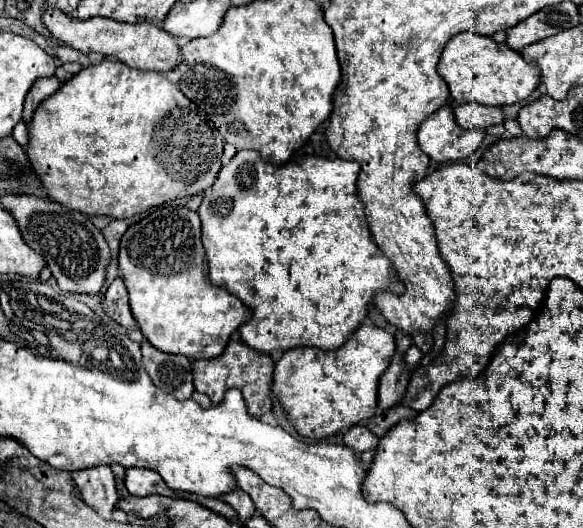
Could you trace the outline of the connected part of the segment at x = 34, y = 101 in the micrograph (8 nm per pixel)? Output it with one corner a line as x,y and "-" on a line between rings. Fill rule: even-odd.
43,77
43,79
37,79
33,83
33,89
27,93
25,97
25,111
23,111
23,121
29,123
31,121
31,115
33,111
37,109
37,105
47,99
49,95
53,95
57,89
61,87
61,81
57,77

